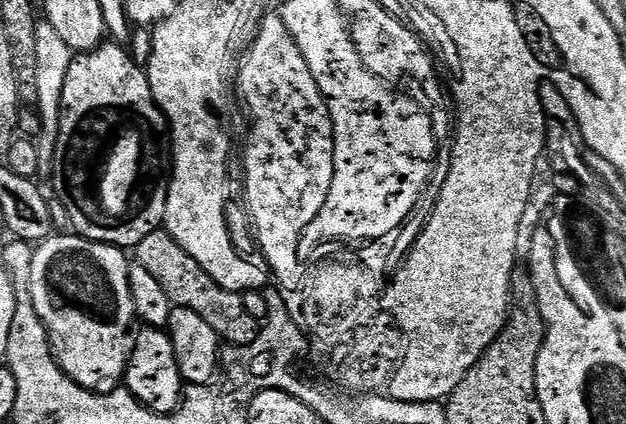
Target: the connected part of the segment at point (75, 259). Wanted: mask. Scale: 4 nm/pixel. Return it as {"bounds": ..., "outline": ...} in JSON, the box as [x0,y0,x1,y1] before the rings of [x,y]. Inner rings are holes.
{"bounds":[29,235,137,392],"outline":[[[59,235],[46,238],[37,244],[34,249],[32,276],[29,283],[32,287],[32,299],[36,313],[39,315],[43,325],[49,335],[49,341],[52,346],[53,362],[62,368],[64,374],[72,379],[72,381],[81,385],[88,391],[105,392],[107,389],[113,389],[123,382],[124,372],[128,362],[127,352],[122,352],[122,342],[126,339],[126,334],[130,331],[130,325],[137,320],[137,315],[134,307],[134,301],[130,295],[129,289],[129,269],[130,259],[127,259],[127,252],[121,248],[112,246],[110,243],[96,243],[88,239],[84,239],[79,235]]]}

